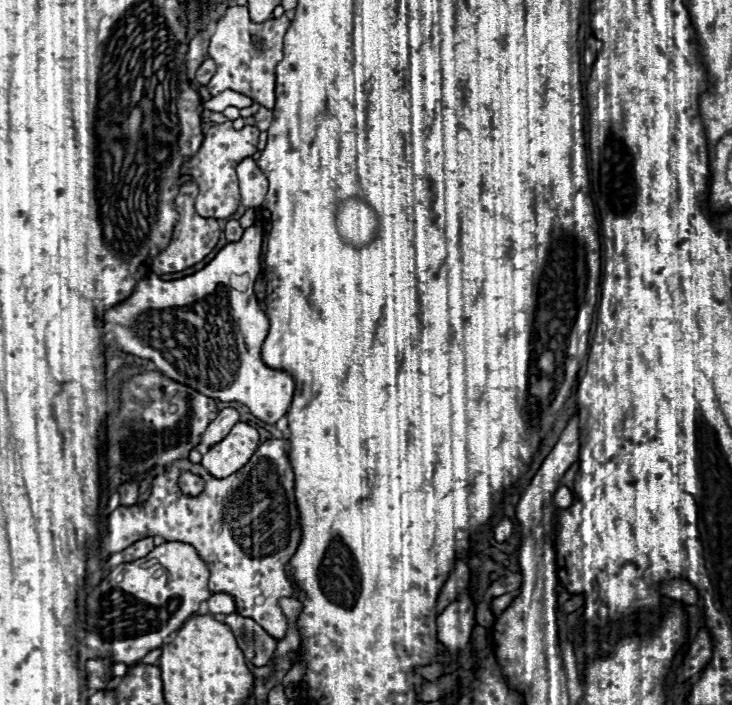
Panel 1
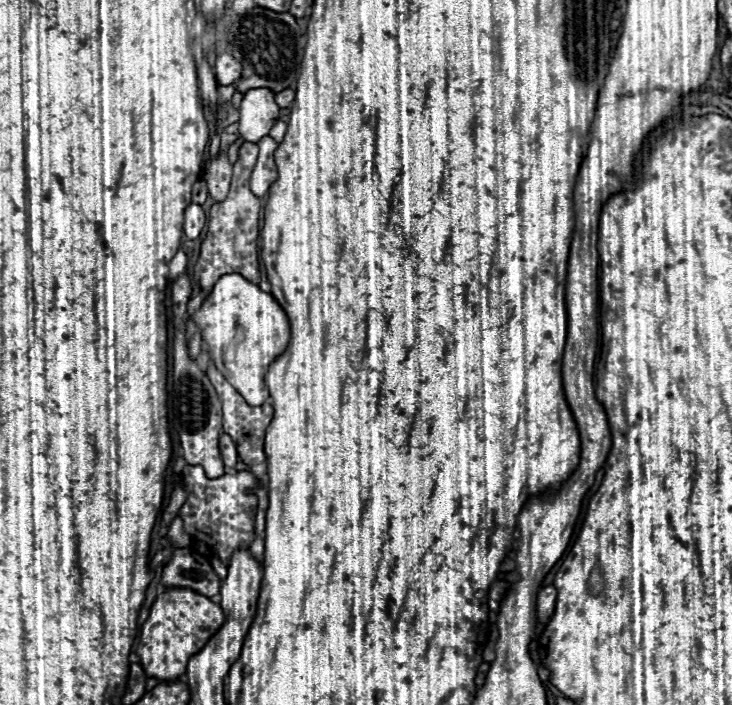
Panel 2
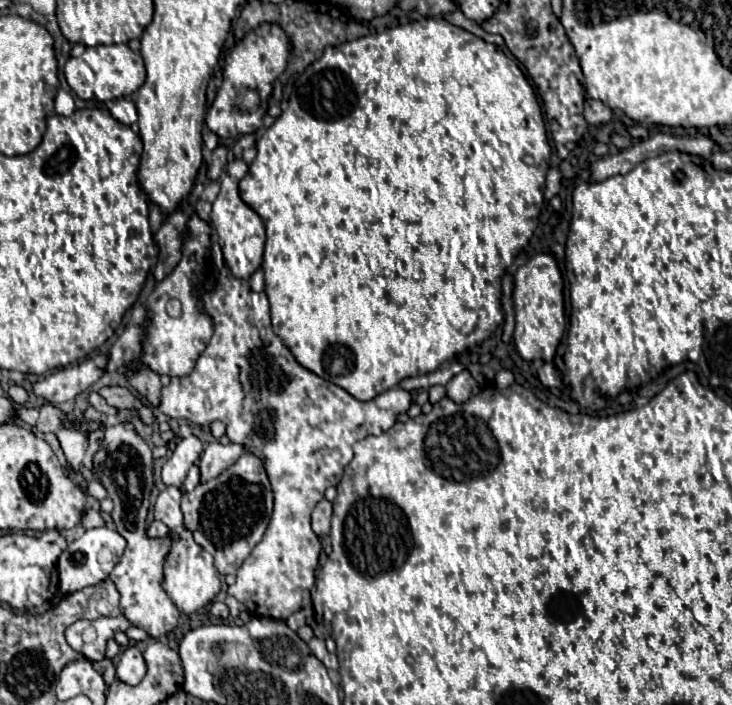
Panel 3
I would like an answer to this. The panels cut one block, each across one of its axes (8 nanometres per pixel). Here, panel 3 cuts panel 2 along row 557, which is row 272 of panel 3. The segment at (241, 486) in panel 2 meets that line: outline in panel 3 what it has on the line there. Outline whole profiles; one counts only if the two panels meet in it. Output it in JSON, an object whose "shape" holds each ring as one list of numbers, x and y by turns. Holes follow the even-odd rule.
{"shape":[[224,264,222,270,220,270,220,276,218,276,216,286,214,286,210,292,206,292,206,294,202,296,202,312,208,314,208,316,212,318,212,324,214,324,214,334,212,334,212,338,210,338,210,342,208,342,208,348,206,348,208,354,202,354,202,356,198,358,198,362,196,362,196,366,194,366,194,370,192,370,190,374,182,376,182,378,170,378,170,384,168,384,168,386,162,386,162,396,160,396,160,406,158,406,158,410,160,410,162,414,166,414,168,418,184,418,184,420,190,420,192,424,198,424,198,426,208,426,210,422,220,420,220,422,226,424,226,432,228,432,230,442,242,444,246,452,250,452,250,454,254,454,254,456,258,456,258,458,264,460,264,468,266,468,266,474,268,474,268,480,270,480,270,486,272,486,272,492,274,492,274,514,272,514,272,520,270,520,270,524,268,524,268,530,266,530,262,542,252,550,252,554,250,554,250,556,244,560,244,564,240,566,236,584,228,588,228,594,234,596,238,602,242,602,242,604,248,608,248,612,250,612,252,616,268,616,268,618,276,618,276,620,286,620,292,612,300,610,300,608,304,606,304,602,308,602,308,592,310,592,312,586,314,586,314,570,316,570,316,566,318,566,321,552,320,540,318,540,318,536,316,536,316,534,312,532,312,528,310,528,310,514,312,514,314,506,324,498,324,490,326,490,328,486,338,486,338,482,340,482,340,478,342,478,342,474,344,474,344,468,346,468,346,466,350,464,350,460,352,460,352,444,362,440,362,438,366,438,368,435,380,436,382,432,390,430,390,428,394,426,394,422,396,422,396,416,398,416,400,412,408,412,410,404,412,404,412,394,410,394,408,390,396,386,396,388,386,390,384,394,376,396,372,402,360,402,360,400,356,400,354,396,350,396,344,388,340,388,340,386,336,386,336,384,332,384,332,382,328,382,328,380,316,376,316,374,310,372,308,368,300,366,300,364,294,360,292,352,284,346,284,342,282,342,282,340,274,334,274,330,272,330,266,294,264,294,264,292,262,292,262,294,254,292,254,290,250,288,250,282,248,282,248,280,242,280,242,278,236,278,236,276,228,270,226,264],[248,362,250,362,250,366,252,366,252,382,256,382,256,390,262,390,262,392,252,392,252,394,248,392,248,394,244,394,244,386,240,384,240,372,242,372,242,370,248,370]]}

